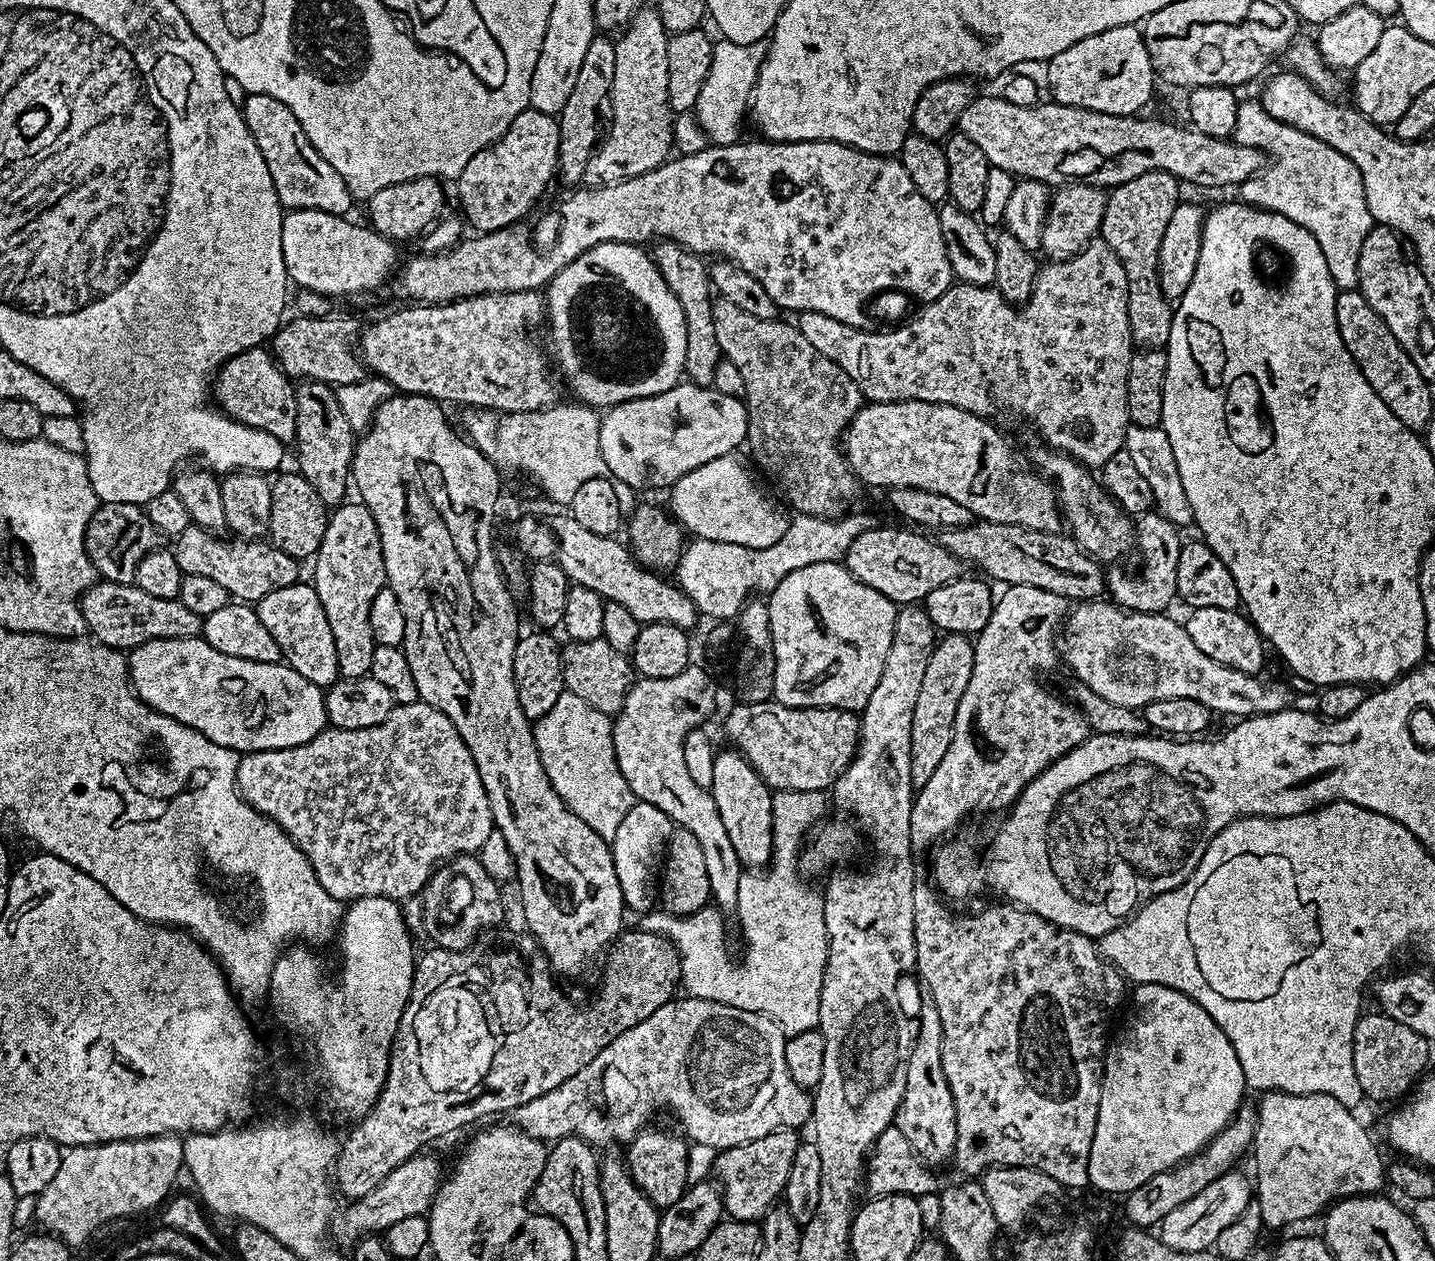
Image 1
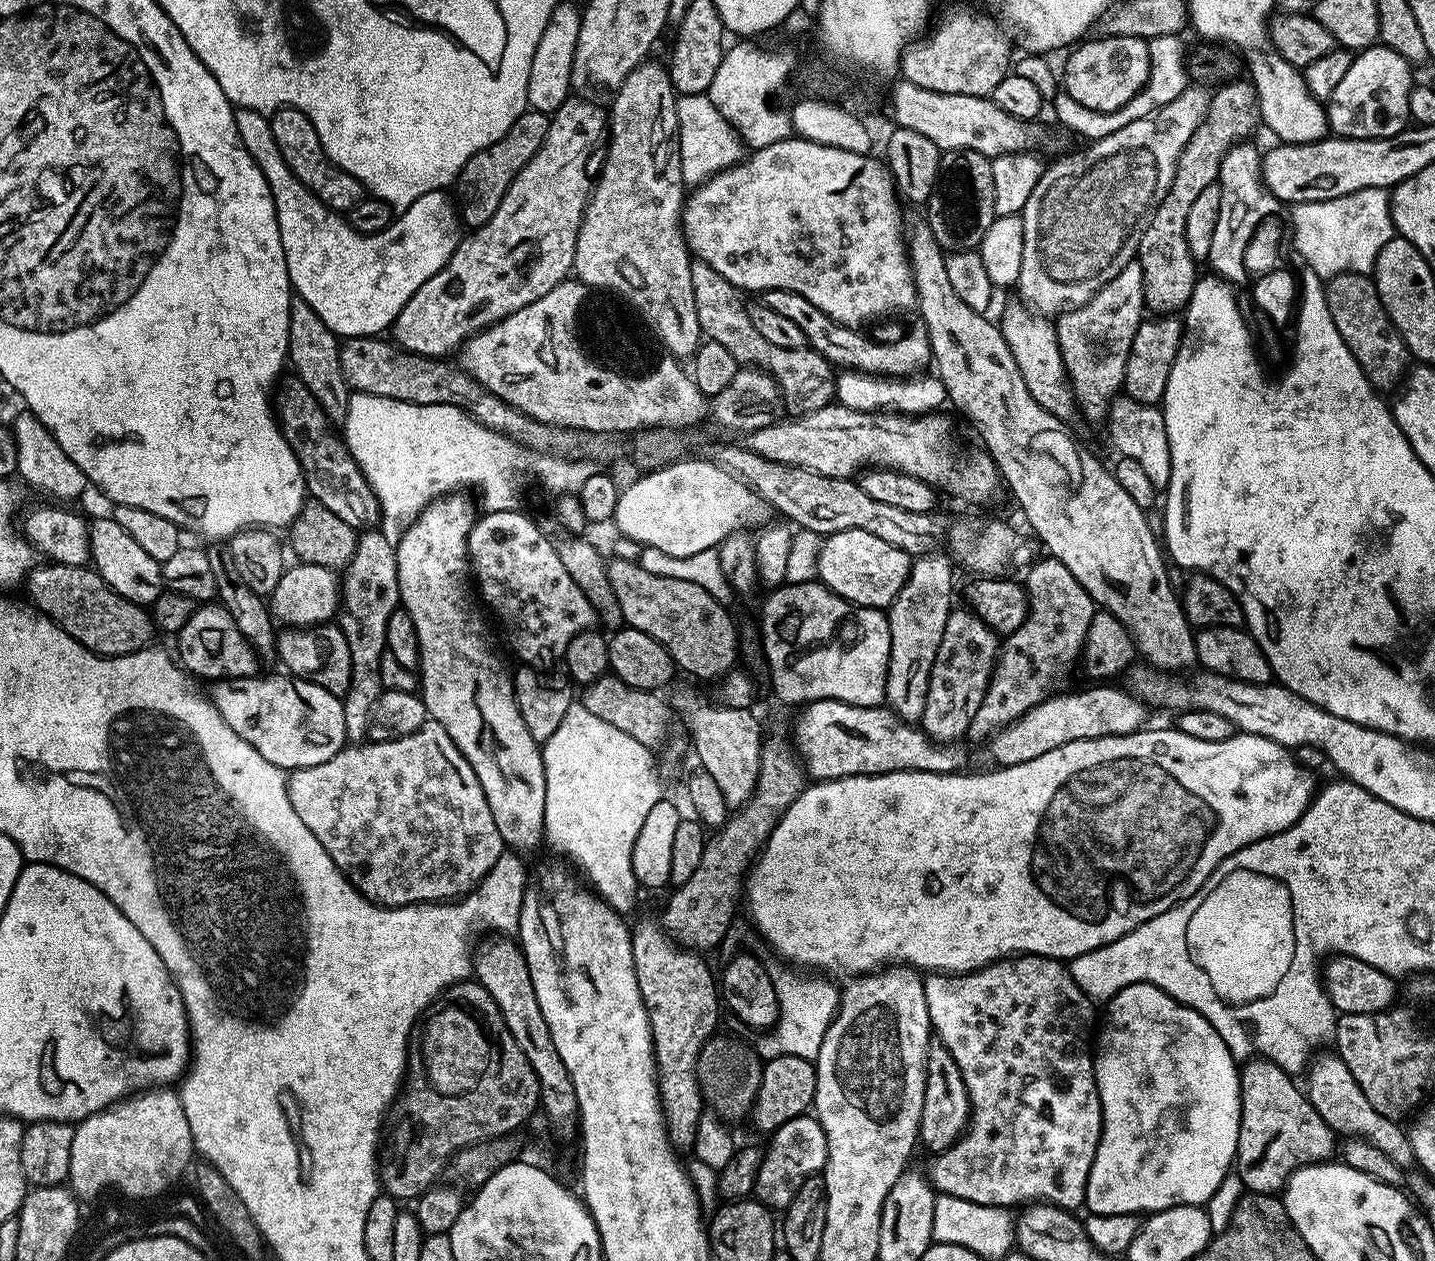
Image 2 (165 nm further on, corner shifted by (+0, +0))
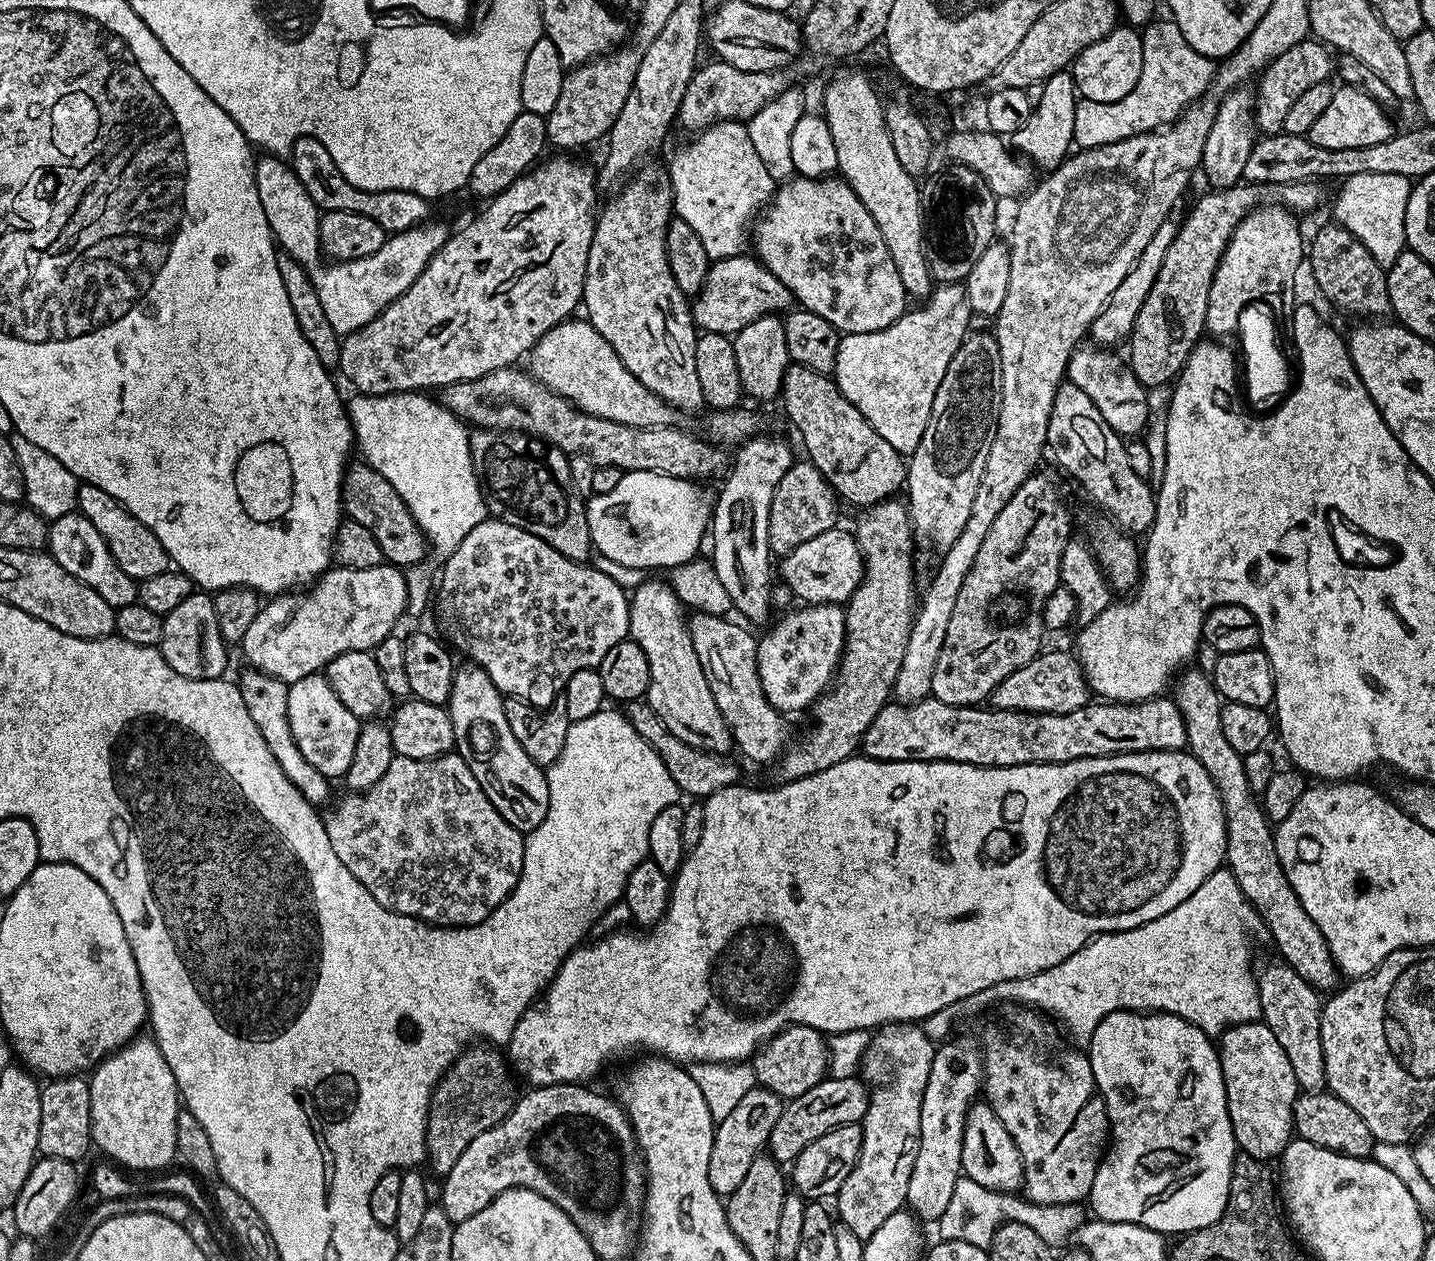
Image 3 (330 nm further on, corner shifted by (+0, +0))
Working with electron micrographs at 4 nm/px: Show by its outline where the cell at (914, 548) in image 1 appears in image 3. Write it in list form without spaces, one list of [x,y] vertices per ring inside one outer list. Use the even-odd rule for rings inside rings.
[[[837,526],[818,534],[818,538],[810,538],[810,542],[802,542],[790,554],[782,557],[778,564],[778,576],[784,579],[784,584],[805,605],[809,604],[839,604],[843,605],[852,595],[864,577],[864,555],[855,535],[851,531],[843,532],[843,527]]]

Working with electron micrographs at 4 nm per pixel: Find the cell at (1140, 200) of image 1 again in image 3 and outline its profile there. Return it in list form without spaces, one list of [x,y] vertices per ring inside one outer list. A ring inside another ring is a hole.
[[[1309,38],[1298,42],[1298,46],[1290,46],[1286,54],[1274,58],[1272,63],[1259,75],[1260,85],[1254,88],[1254,123],[1263,135],[1275,136],[1284,131],[1286,114],[1290,106],[1310,86],[1325,83],[1328,75],[1334,72],[1334,56],[1320,40]]]

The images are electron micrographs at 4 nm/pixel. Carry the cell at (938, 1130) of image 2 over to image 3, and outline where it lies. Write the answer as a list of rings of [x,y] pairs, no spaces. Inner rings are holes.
[[[986,1102],[973,1104],[966,1114],[960,1166],[965,1177],[990,1191],[1015,1193],[1023,1185],[1024,1163],[1020,1158],[1020,1151],[1014,1138],[1010,1138],[1010,1130],[1006,1130],[1006,1126],[1000,1121],[999,1112],[995,1112]]]

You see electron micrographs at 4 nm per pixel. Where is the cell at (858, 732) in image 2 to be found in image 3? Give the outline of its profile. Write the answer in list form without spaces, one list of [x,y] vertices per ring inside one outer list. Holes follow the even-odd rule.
[[[1161,694],[1153,700],[1134,704],[1089,702],[1070,714],[1011,712],[991,706],[954,706],[941,700],[919,700],[913,704],[889,702],[864,735],[863,755],[869,760],[949,760],[955,764],[973,764],[979,768],[1009,768],[1023,764],[1061,764],[1087,756],[1113,756],[1119,752],[1181,751],[1188,743],[1186,722],[1175,699]]]

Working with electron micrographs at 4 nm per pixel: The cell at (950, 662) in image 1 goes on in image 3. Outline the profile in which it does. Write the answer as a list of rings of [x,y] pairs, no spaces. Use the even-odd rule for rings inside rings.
[[[1043,470],[1033,472],[1030,478],[1026,478],[1026,482],[1022,482],[1022,486],[1014,494],[1014,498],[1010,498],[1010,502],[1006,502],[1006,506],[1002,506],[1002,514],[998,514],[998,518],[994,518],[994,526],[990,526],[990,532],[986,534],[986,540],[982,542],[982,548],[978,550],[978,556],[974,558],[974,564],[970,566],[966,580],[962,582],[962,590],[958,593],[958,603],[954,606],[954,614],[950,614],[950,626],[946,626],[946,642],[942,642],[942,650],[938,654],[938,662],[934,666],[931,699],[941,700],[947,704],[962,706],[963,708],[979,705],[991,697],[993,690],[998,686],[998,682],[1002,682],[1002,678],[1010,678],[1010,674],[1014,674],[1014,670],[1026,666],[1026,662],[1030,662],[1040,655],[1042,651],[1040,643],[1043,642],[1044,635],[1046,635],[1042,615],[1044,603],[1046,598],[1050,598],[1050,594],[1054,594],[1056,588],[1061,587],[1062,550],[1068,545],[1068,541],[1073,539],[1073,536],[1072,512],[1068,509],[1063,494],[1060,493],[1059,482],[1054,477],[1047,476]]]

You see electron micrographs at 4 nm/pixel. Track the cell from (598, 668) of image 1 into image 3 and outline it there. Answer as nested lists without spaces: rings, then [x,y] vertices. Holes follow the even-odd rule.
[[[647,699],[627,701],[626,715],[630,726],[634,726],[634,730],[638,730],[640,737],[658,754],[658,758],[662,758],[666,770],[670,770],[670,778],[674,778],[685,797],[707,798],[741,779],[739,766],[728,760],[732,758],[724,754],[703,752],[682,742],[682,738],[674,738],[674,734],[666,730],[666,722],[662,722],[662,718],[658,718],[656,711],[648,705]]]

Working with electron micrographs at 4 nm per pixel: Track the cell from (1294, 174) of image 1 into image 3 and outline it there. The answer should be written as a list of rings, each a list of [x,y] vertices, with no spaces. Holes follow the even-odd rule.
[[[1354,174],[1343,181],[1332,204],[1331,219],[1344,227],[1387,270],[1406,251],[1406,202],[1413,181],[1402,174]]]

